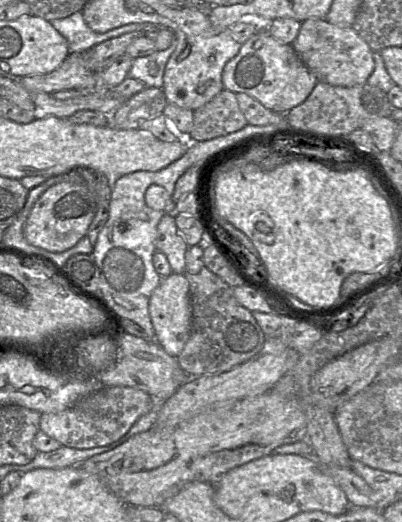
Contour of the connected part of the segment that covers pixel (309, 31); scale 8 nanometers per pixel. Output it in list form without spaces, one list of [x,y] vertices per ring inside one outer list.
[[[307,19],[301,22],[292,46],[318,81],[334,86],[364,84],[374,70],[373,50],[352,26],[334,25],[325,19]]]

